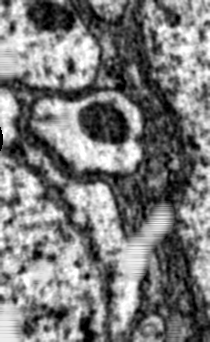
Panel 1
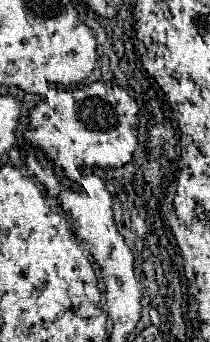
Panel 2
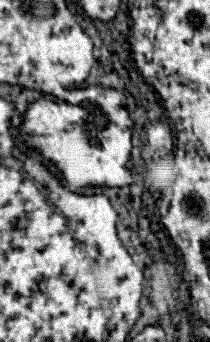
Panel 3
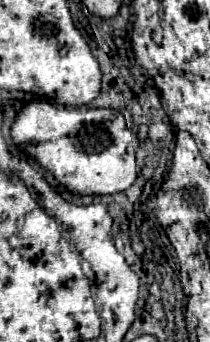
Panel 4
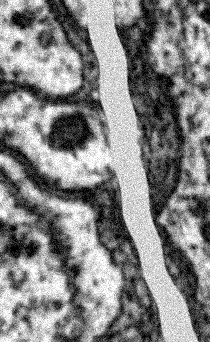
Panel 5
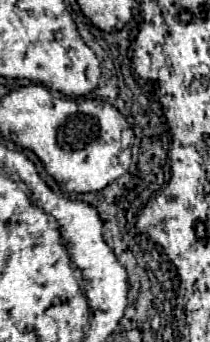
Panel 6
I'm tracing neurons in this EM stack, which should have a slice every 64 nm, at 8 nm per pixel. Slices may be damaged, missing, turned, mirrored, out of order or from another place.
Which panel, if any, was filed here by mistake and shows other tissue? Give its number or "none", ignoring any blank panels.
none

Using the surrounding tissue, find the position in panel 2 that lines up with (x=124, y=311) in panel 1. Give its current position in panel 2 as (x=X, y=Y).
(x=127, y=320)

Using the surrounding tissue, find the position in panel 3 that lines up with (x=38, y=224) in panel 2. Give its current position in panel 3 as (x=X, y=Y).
(x=41, y=222)

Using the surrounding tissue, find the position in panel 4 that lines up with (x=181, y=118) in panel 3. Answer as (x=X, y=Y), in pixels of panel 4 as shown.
(x=183, y=113)

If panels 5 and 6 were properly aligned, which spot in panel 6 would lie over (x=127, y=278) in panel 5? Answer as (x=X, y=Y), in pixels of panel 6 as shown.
(x=135, y=276)

